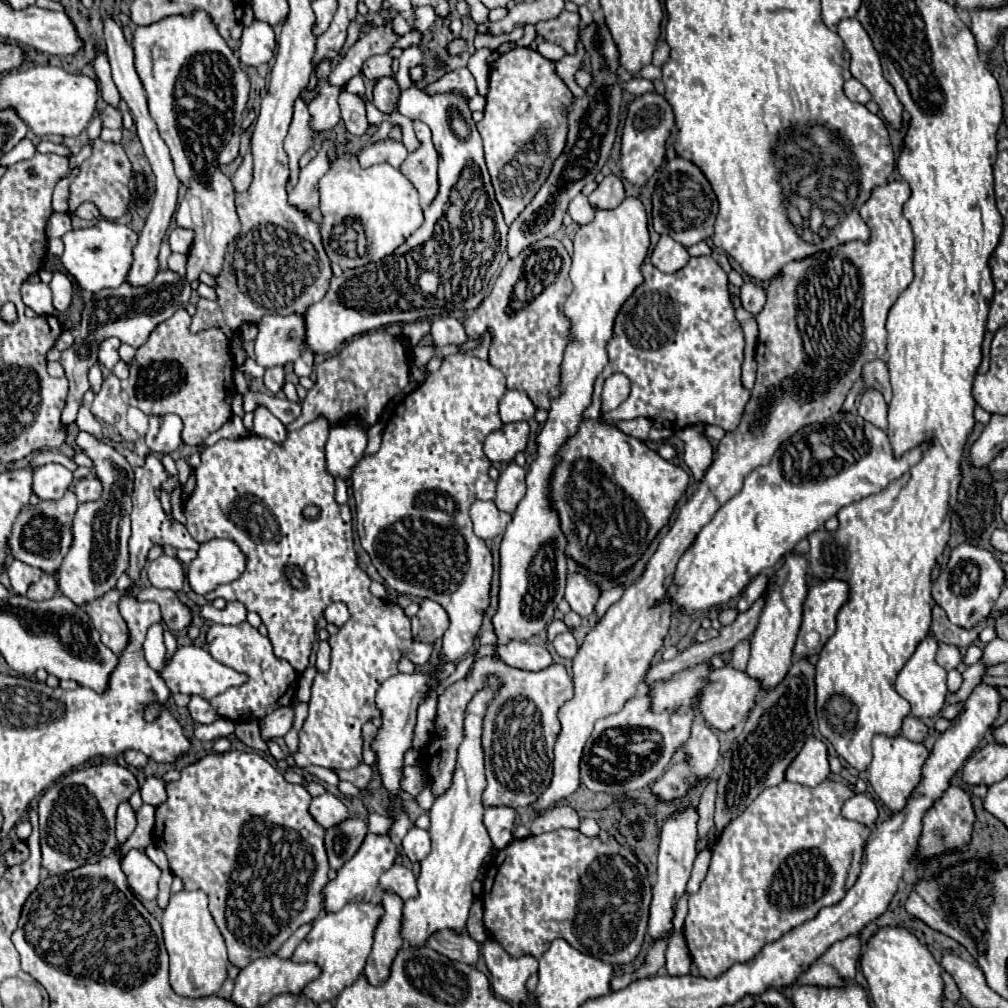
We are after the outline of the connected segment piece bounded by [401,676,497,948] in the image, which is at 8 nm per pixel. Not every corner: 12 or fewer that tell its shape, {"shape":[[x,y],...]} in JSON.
{"shape":[[497,680],[467,708],[451,788],[435,798],[419,896],[401,938],[463,930],[493,844],[483,826],[481,720]]}

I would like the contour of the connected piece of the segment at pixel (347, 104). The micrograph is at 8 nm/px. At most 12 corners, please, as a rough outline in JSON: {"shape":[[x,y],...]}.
{"shape":[[341,92],[341,120],[353,136],[367,132],[365,98]]}

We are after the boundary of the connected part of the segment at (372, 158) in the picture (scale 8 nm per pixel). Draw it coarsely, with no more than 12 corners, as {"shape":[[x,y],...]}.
{"shape":[[381,140],[363,148],[361,168],[389,162],[399,168],[407,158],[401,142]]}

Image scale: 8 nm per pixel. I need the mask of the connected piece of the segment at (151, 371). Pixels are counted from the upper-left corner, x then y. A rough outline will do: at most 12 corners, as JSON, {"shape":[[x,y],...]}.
{"shape":[[181,306],[129,364],[125,394],[197,446],[231,418],[233,354]]}

